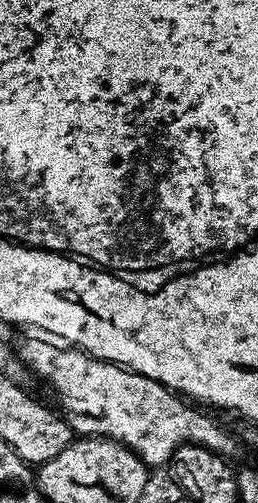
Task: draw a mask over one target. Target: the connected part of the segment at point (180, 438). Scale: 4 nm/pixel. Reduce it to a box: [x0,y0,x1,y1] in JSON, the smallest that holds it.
[18,339,242,466]

